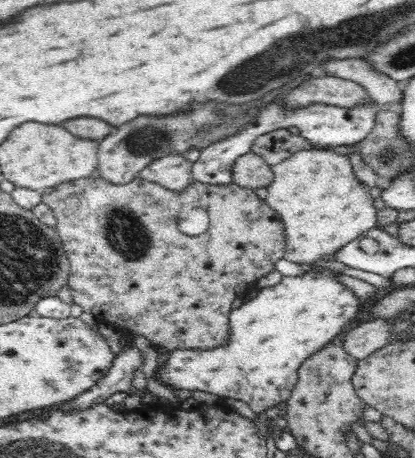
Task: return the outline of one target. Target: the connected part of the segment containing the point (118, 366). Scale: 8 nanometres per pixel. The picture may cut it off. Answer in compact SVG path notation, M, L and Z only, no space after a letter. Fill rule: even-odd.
M138 348L124 350L117 356L108 372L96 381L96 384L76 398L62 404L62 410L76 410L76 408L90 408L92 404L104 402L115 392L127 392L131 387L134 372L141 368L142 354Z

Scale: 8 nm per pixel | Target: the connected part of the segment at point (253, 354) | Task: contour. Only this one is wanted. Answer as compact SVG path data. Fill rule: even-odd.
M322 268L303 274L302 276L282 277L282 281L279 284L272 288L263 288L250 304L244 304L242 308L236 308L236 310L230 314L230 344L226 344L226 346L222 346L222 348L216 348L216 350L174 350L174 352L169 352L170 357L165 368L157 375L158 380L162 383L167 382L167 384L171 384L174 388L186 388L186 390L190 391L202 390L202 392L210 392L210 394L218 394L218 396L243 400L246 404L249 404L250 408L257 414L268 410L268 408L272 408L272 406L279 405L280 402L288 400L298 380L298 369L303 365L303 362L314 356L314 354L318 354L320 350L328 348L328 344L332 343L337 336L340 336L346 326L348 326L348 324L360 314L360 310L362 310L363 300L359 296L356 296L345 284L342 284L342 281L339 280L342 275L344 275L342 272Z

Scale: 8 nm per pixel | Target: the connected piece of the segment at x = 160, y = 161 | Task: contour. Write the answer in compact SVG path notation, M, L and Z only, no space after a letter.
M170 153L152 160L137 176L140 179L161 184L168 190L182 191L193 180L191 173L192 163L180 153Z

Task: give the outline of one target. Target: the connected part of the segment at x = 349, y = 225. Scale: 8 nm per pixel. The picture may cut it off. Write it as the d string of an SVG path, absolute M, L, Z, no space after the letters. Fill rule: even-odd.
M328 148L300 150L271 169L275 175L272 184L267 186L265 201L284 223L284 259L310 264L326 254L337 252L338 248L377 226L380 204L354 174L349 155Z

